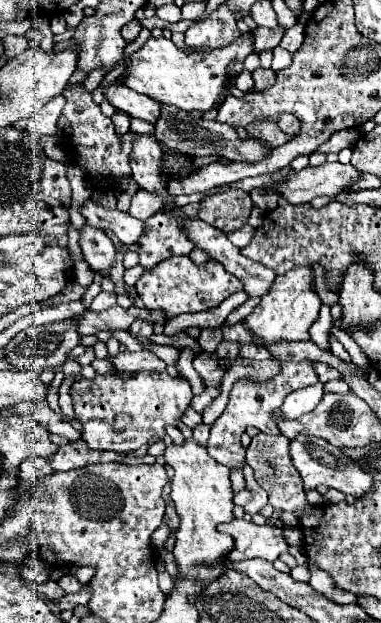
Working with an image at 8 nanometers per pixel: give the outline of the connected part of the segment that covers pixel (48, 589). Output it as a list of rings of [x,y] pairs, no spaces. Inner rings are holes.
[[[47,580],[47,582],[43,582],[41,586],[35,586],[35,584],[31,584],[39,594],[45,594],[49,600],[59,600],[61,596],[65,596],[63,594],[63,590],[61,590],[61,586],[57,584],[57,582],[53,582],[53,580]]]

